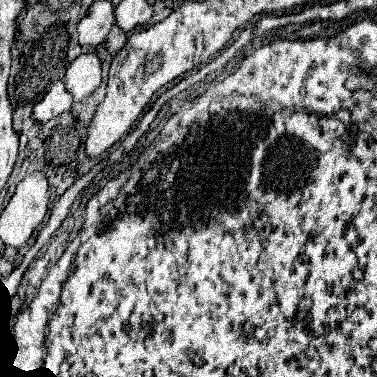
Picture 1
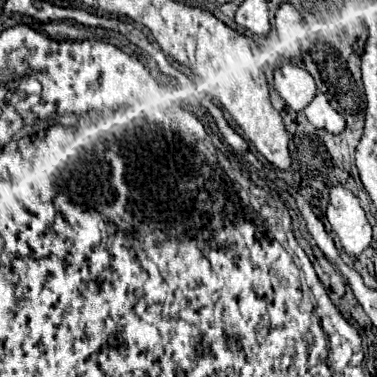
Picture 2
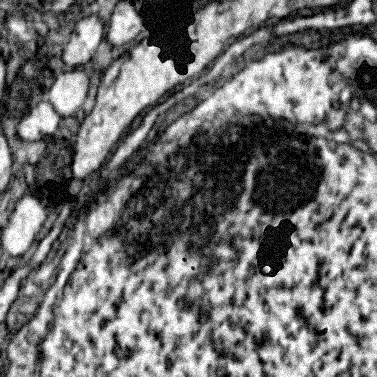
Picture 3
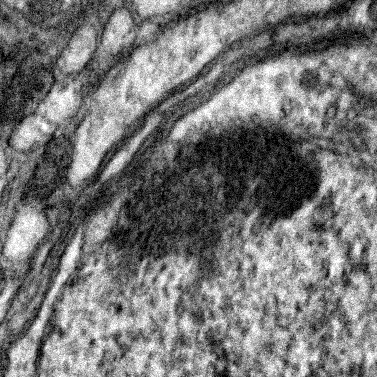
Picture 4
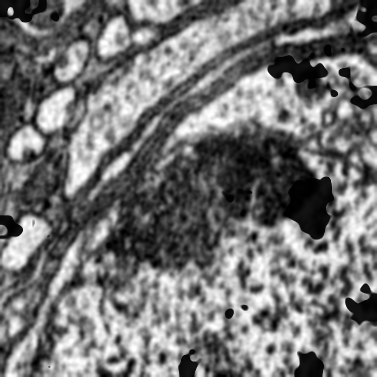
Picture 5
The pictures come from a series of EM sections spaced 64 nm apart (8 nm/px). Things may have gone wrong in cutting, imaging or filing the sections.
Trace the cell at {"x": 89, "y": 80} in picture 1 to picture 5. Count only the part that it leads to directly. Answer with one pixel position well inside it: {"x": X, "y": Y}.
{"x": 55, "y": 112}

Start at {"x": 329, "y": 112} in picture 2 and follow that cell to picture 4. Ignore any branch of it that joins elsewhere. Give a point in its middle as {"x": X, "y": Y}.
{"x": 31, "y": 133}

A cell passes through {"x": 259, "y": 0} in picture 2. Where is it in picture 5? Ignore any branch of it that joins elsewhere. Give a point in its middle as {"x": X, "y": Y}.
{"x": 116, "y": 38}

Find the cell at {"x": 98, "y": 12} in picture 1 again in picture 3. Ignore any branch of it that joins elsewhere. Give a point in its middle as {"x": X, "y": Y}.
{"x": 84, "y": 43}

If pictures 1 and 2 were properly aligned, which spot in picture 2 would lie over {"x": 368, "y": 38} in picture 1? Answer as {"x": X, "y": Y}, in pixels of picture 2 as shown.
{"x": 14, "y": 35}

